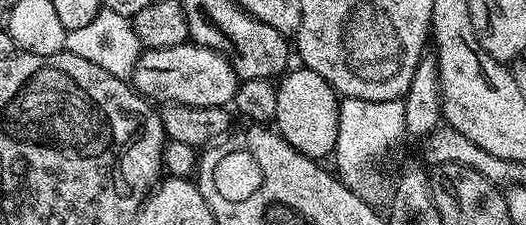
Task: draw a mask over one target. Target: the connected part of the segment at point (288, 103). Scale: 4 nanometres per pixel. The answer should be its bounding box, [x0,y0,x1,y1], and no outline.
[273,68,340,159]

